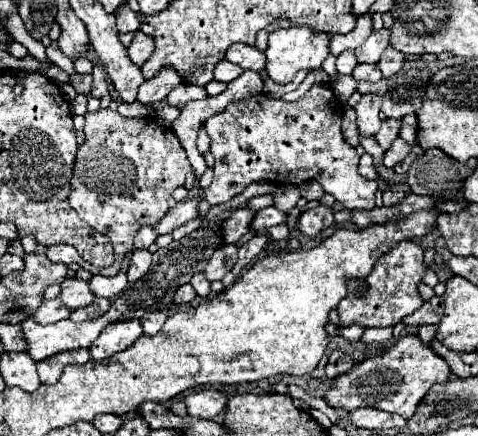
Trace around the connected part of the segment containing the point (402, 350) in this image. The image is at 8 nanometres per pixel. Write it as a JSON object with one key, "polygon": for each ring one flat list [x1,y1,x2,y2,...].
{"polygon":[[405,335,389,351,385,351,385,355,369,357,355,365,349,373,339,375,333,381,333,389,323,399,327,405,341,407,345,411,357,407,375,407,409,419,431,385,445,383,449,375,451,369,447,361,435,353,431,343,423,343,417,335]]}

